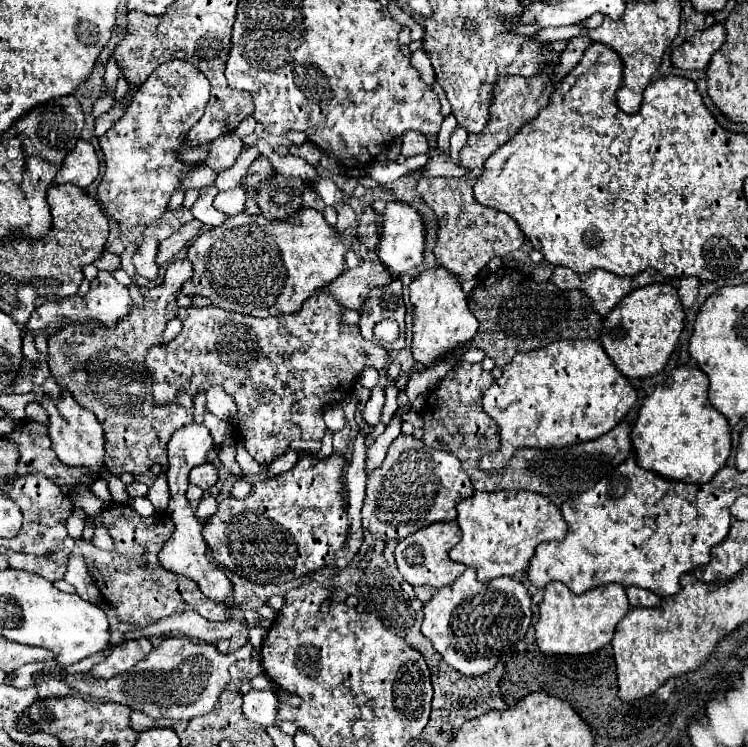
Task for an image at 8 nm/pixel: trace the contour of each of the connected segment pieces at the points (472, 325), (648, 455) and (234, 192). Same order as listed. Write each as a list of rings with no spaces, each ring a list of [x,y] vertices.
[[[442,267],[426,269],[410,283],[410,303],[414,307],[412,355],[426,367],[448,355],[458,343],[472,339],[478,331],[478,321],[474,319],[472,311],[468,311],[466,295],[462,291],[460,281],[456,279],[456,275],[444,271]]]
[[[696,365],[676,367],[670,377],[644,399],[632,429],[632,443],[640,467],[676,481],[708,483],[716,471],[726,465],[732,435],[728,419],[716,411],[708,399],[708,379],[704,371],[698,371]]]
[[[236,187],[230,191],[222,191],[214,197],[214,207],[224,211],[226,215],[238,215],[244,209],[244,189]]]

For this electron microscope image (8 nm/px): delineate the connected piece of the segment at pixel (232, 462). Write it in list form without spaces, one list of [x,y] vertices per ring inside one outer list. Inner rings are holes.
[[[232,441],[220,447],[218,457],[228,467],[228,471],[232,471],[232,474],[240,475],[242,473],[240,466],[236,463],[236,445],[232,445]]]

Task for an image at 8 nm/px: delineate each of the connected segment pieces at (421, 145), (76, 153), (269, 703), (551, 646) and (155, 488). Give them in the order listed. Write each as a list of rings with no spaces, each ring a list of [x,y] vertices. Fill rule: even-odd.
[[[406,131],[402,137],[402,147],[400,153],[404,157],[412,157],[416,153],[426,153],[428,151],[428,141],[424,139],[424,135],[420,135],[418,131]]]
[[[80,139],[76,147],[66,155],[58,175],[54,177],[54,183],[72,183],[76,187],[88,187],[98,177],[98,157],[94,147]]]
[[[252,689],[244,693],[244,715],[246,719],[266,727],[266,725],[276,725],[278,717],[278,699],[272,691],[258,691]]]
[[[548,583],[540,603],[536,629],[536,645],[546,655],[584,655],[602,649],[614,637],[618,621],[628,613],[630,603],[626,589],[620,583],[608,587],[594,587],[582,595],[572,593],[564,583]]]
[[[160,473],[156,477],[156,481],[150,487],[150,491],[148,491],[146,497],[152,501],[152,505],[156,507],[156,511],[166,511],[170,499],[168,499],[168,479],[166,479],[164,473]]]

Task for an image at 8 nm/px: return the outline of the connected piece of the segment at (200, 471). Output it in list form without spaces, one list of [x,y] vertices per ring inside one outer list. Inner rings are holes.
[[[210,463],[198,465],[198,467],[194,467],[190,471],[190,483],[198,485],[204,491],[208,491],[216,483],[216,479],[218,479],[218,469],[214,465],[210,465]]]

